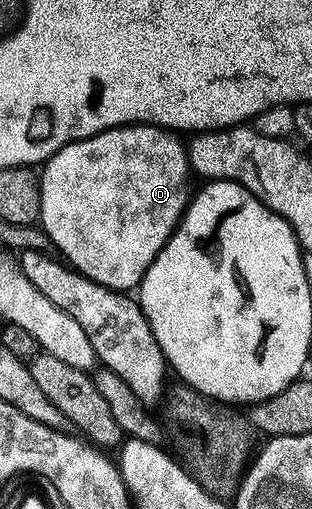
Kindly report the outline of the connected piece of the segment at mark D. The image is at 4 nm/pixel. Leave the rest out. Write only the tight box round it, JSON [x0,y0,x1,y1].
[39,125,191,292]

